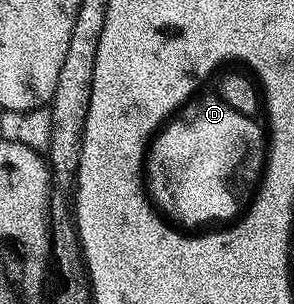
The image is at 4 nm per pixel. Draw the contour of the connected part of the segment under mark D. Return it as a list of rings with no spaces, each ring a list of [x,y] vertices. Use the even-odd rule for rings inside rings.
[[[225,54],[225,58],[217,58],[201,78],[197,78],[197,86],[169,110],[169,114],[161,114],[161,124],[149,142],[141,142],[141,162],[137,162],[137,190],[141,190],[141,198],[145,198],[145,206],[149,206],[149,214],[169,230],[169,234],[177,234],[177,238],[185,238],[185,242],[201,242],[201,238],[217,238],[217,234],[229,234],[229,230],[237,230],[237,226],[245,226],[245,218],[253,214],[253,206],[257,206],[257,198],[261,198],[261,190],[265,190],[265,178],[269,178],[269,162],[273,162],[273,114],[269,114],[269,90],[265,90],[265,78],[261,78],[261,70],[249,62],[249,58],[241,58],[241,54]]]

